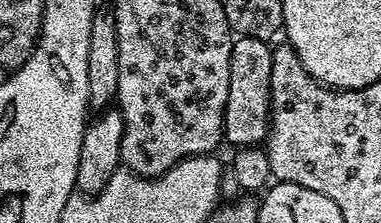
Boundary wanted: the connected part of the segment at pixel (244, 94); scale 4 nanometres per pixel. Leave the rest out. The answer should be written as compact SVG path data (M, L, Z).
M238 37L231 48L231 88L227 92L227 108L225 109L224 141L230 142L233 148L243 146L261 146L268 139L271 125L271 60L273 46L263 40Z

